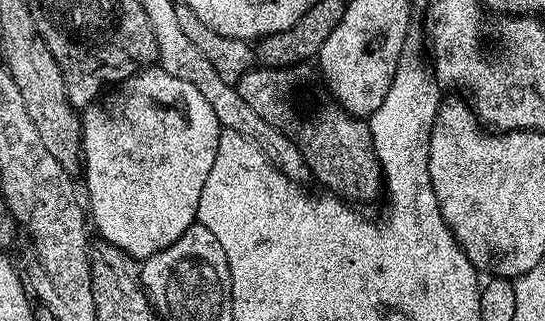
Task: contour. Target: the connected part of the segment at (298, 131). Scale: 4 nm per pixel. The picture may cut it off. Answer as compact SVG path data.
M312 64L281 65L277 69L254 67L248 69L235 82L235 87L239 91L243 103L247 103L247 107L251 107L251 111L255 111L255 115L259 115L259 119L267 119L267 123L271 123L271 127L275 127L283 135L287 135L287 139L291 139L291 143L295 143L295 147L307 163L312 180L326 185L329 188L326 190L330 194L350 203L361 203L357 201L369 201L377 192L379 194L382 192L381 165L373 150L375 142L371 139L368 120L352 117L333 97L328 85L323 83L318 70Z

